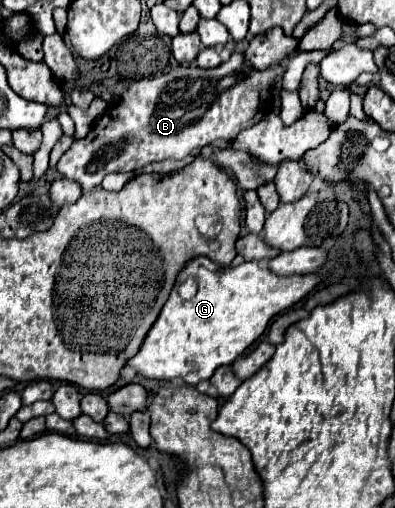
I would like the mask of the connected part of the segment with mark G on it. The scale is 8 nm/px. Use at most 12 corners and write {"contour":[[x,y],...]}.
{"contour":[[325,251],[181,269],[127,363],[187,385],[319,283]]}

